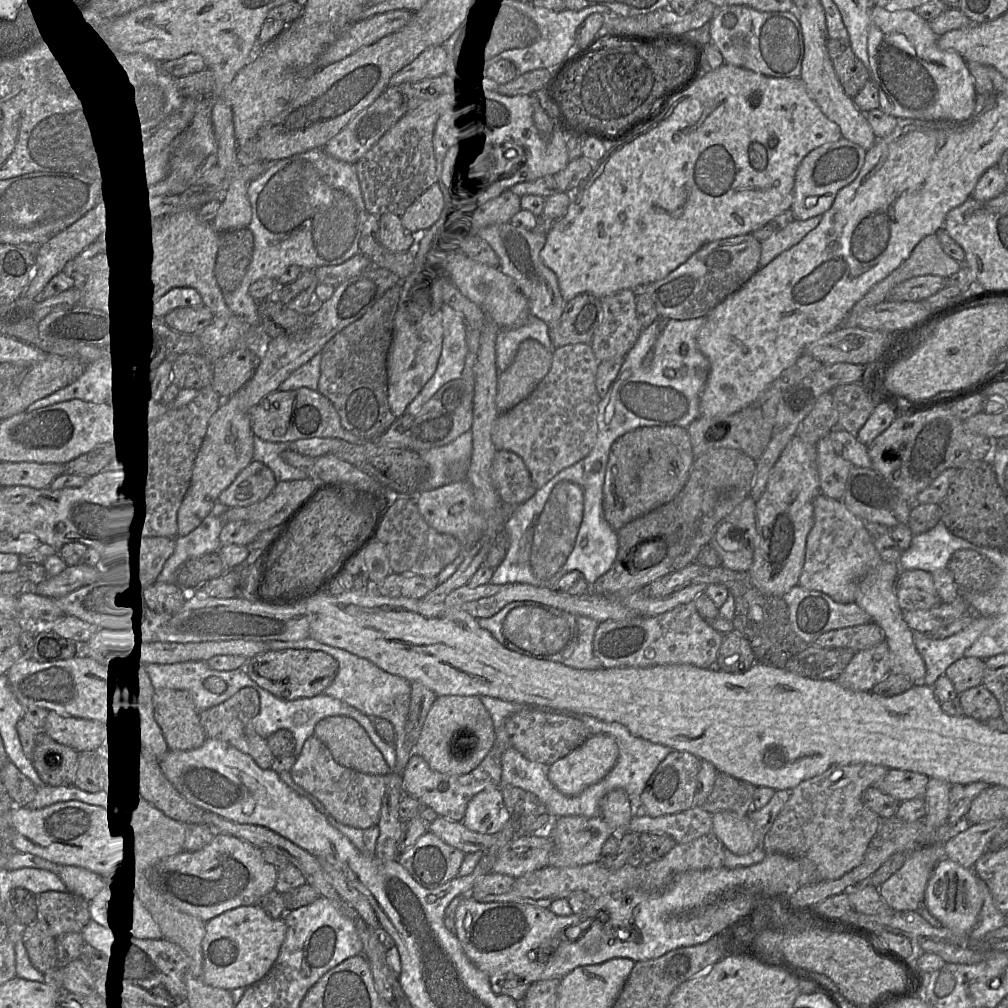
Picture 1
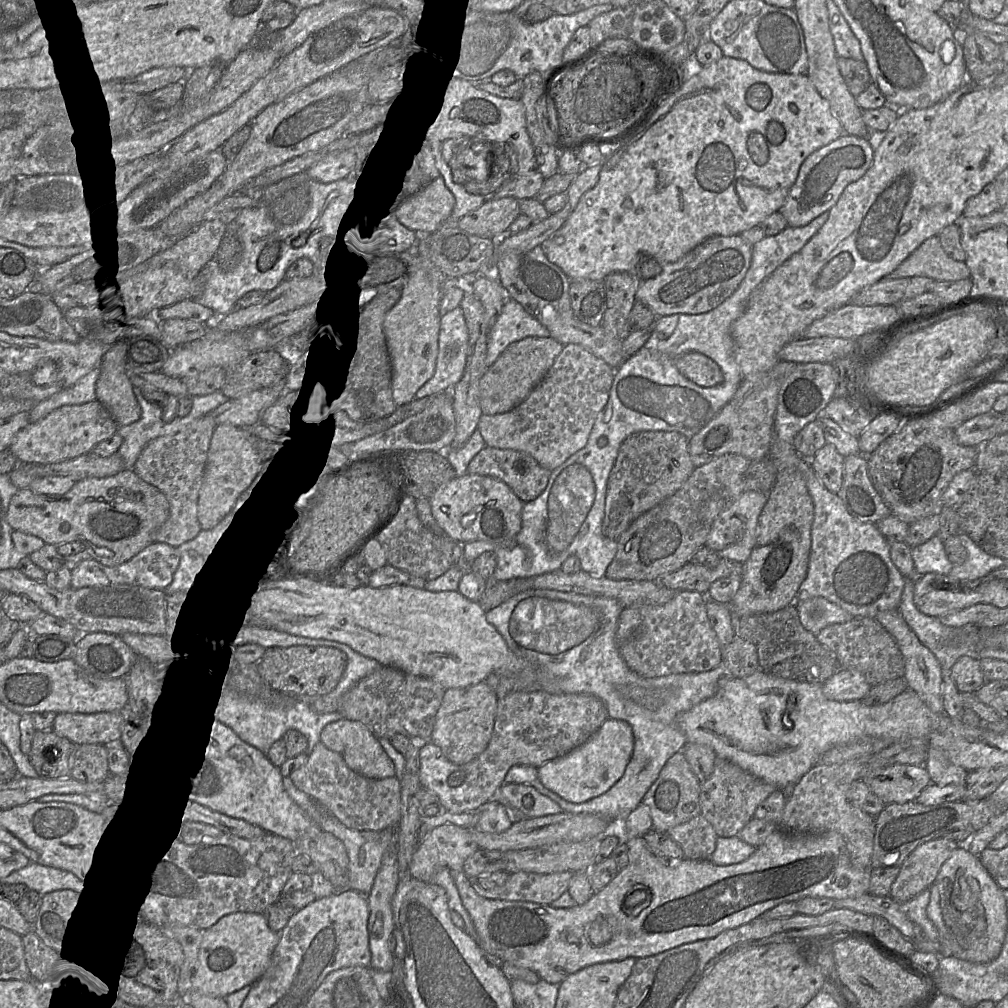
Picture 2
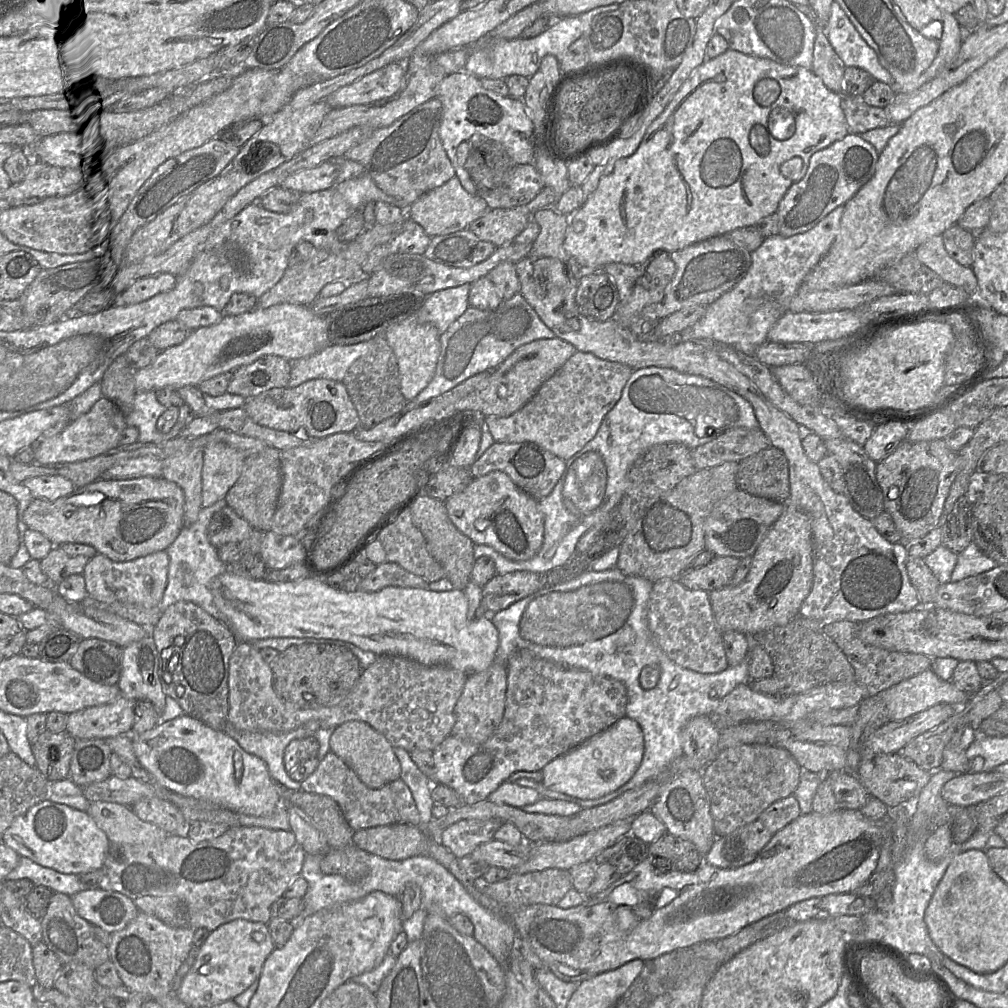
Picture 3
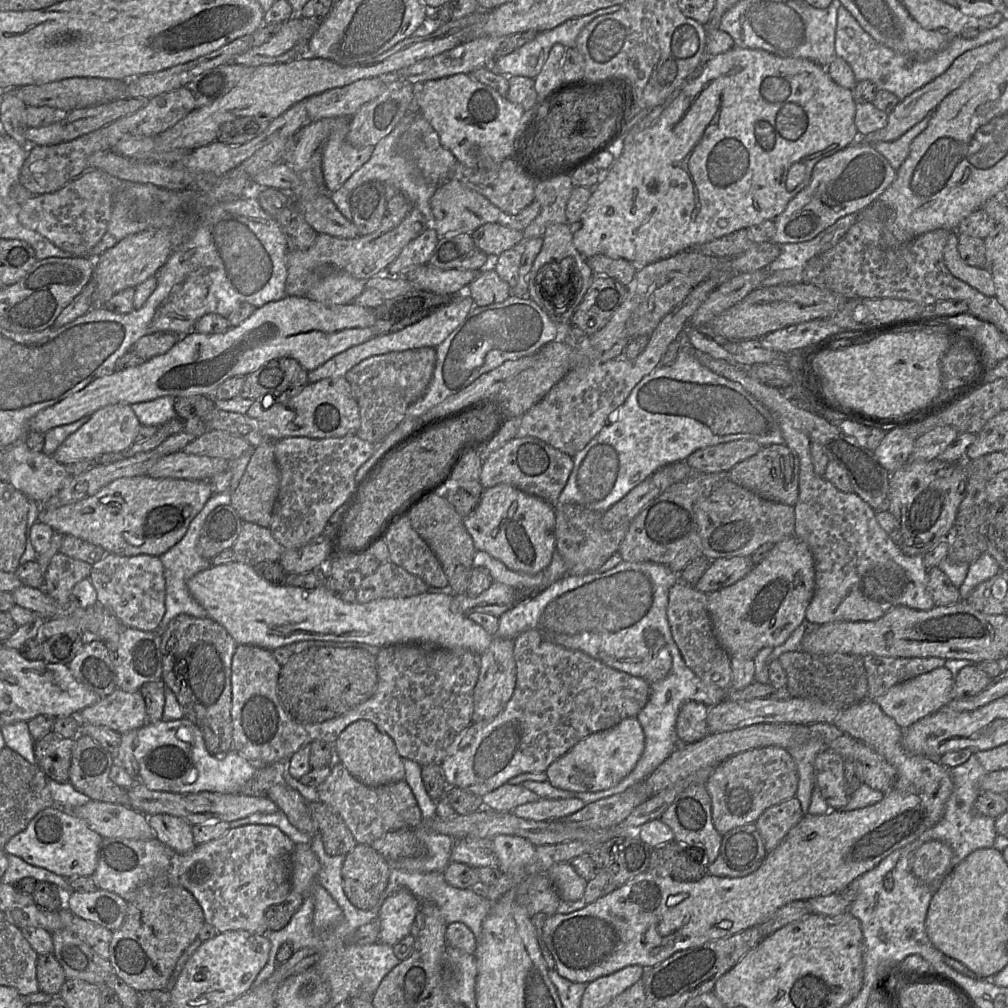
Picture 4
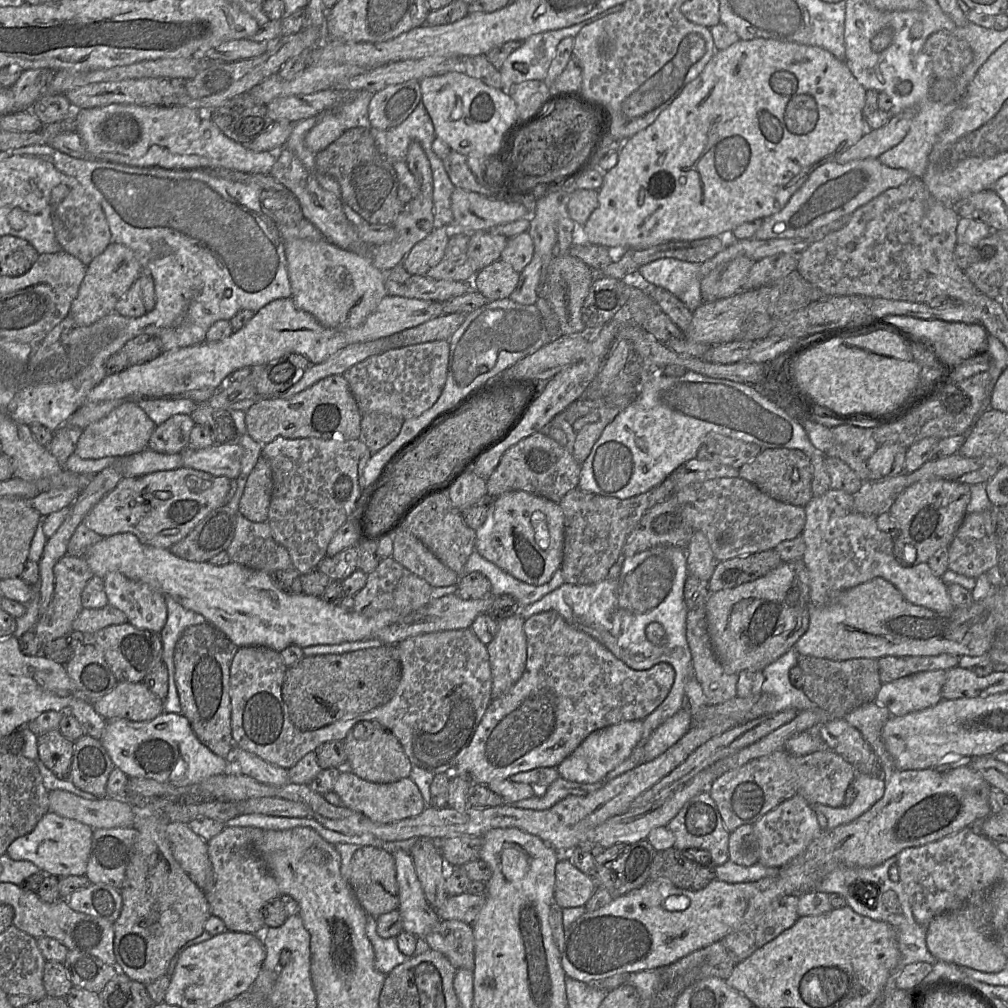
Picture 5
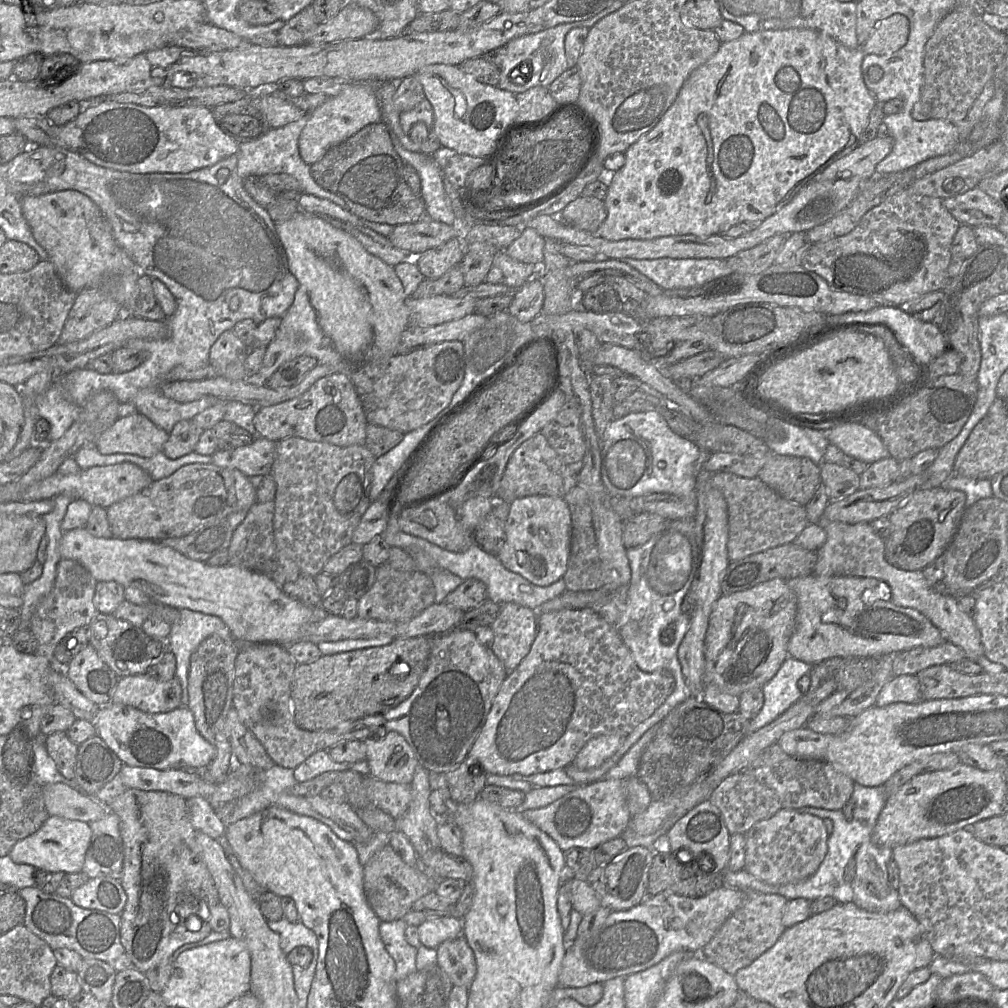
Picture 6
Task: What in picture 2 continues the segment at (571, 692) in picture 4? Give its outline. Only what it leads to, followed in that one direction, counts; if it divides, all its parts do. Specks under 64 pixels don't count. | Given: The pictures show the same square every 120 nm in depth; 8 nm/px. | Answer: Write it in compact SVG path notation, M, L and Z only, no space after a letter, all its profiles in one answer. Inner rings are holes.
M512 691L498 699L488 746L470 762L455 764L429 740L420 744L420 786L435 793L445 811L455 814L476 812L505 783L505 776L512 766L539 768L584 744L607 719L610 718L605 703L591 694Z

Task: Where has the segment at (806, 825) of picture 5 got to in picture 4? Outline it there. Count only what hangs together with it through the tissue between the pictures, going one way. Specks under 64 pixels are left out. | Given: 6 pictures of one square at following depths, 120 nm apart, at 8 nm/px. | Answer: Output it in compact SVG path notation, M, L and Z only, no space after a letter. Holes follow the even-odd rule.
M795 796L767 808L755 821L766 852L774 850L805 814Z

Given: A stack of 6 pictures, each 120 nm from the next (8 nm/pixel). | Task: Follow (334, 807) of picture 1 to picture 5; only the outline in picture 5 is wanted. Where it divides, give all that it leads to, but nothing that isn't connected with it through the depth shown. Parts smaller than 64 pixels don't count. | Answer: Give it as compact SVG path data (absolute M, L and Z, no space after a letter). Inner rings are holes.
M343 768L335 782L333 792L340 797L342 806L358 811L380 824L417 816L427 807L419 788L410 778L403 778L391 783L373 783L358 777L349 769Z

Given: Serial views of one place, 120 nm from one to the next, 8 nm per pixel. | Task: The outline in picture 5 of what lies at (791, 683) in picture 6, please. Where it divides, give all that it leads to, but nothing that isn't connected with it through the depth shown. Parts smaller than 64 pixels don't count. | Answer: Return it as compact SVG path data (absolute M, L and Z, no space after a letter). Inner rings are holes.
M791 649L763 670L762 692L766 695L766 714L795 709L798 712L816 709L801 689L795 688L789 680L791 668L797 666L799 654Z

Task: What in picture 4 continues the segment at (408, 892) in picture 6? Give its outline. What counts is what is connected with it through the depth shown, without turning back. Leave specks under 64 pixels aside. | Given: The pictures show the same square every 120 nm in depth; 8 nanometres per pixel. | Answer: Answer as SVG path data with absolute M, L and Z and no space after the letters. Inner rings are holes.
M358 843L346 854L342 866L345 893L359 909L375 907L385 891L391 861L385 859L369 844Z

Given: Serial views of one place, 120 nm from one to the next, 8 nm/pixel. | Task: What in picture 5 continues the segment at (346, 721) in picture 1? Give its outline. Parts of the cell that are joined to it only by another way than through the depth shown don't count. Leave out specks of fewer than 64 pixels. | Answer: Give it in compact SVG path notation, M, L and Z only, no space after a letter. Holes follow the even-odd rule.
M362 721L343 740L347 754L346 769L373 783L391 783L410 778L412 763L397 737L377 721Z

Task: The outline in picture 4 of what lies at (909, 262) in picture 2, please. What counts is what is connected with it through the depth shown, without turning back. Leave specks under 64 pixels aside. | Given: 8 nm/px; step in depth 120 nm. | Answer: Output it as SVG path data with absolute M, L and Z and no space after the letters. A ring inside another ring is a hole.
M952 231L943 249L945 266L950 273L988 297L995 297L995 287L990 271L964 263L957 251L958 234Z

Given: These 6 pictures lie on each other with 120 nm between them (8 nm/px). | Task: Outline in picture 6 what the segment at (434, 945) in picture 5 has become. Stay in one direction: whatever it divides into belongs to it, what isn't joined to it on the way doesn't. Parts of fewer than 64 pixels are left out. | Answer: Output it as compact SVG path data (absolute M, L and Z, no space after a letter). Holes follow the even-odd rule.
M464 936L446 940L437 948L437 965L455 986L470 988L477 966L474 953Z

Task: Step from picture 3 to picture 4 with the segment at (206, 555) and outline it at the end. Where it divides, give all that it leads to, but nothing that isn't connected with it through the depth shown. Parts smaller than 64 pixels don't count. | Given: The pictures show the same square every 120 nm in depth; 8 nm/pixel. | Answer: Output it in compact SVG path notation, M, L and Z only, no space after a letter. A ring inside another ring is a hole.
M230 490L224 491L220 494L213 494L205 503L202 510L193 518L183 538L167 552L159 556L164 567L166 590L165 614L158 630L155 631L159 635L167 628L170 621L180 614L186 614L196 618L205 618L208 616L206 610L190 595L187 583L195 574L211 566L211 560L205 559L197 551L198 540L207 516L215 508L222 505L229 505L231 502L230 494Z

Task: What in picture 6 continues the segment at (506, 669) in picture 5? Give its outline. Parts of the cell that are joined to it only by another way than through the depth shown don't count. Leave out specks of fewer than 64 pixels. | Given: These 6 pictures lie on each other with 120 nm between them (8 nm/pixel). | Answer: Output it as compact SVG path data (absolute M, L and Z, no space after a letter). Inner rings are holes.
M513 602L503 603L500 612L491 624L494 641L491 651L503 663L508 672L513 671L528 655L538 631L538 612Z

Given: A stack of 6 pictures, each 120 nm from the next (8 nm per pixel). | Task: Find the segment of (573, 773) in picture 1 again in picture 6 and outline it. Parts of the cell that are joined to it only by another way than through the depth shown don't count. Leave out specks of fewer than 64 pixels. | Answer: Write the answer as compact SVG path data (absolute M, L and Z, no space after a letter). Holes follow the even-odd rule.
M603 734L590 739L572 764L580 770L599 767L622 745L627 735Z

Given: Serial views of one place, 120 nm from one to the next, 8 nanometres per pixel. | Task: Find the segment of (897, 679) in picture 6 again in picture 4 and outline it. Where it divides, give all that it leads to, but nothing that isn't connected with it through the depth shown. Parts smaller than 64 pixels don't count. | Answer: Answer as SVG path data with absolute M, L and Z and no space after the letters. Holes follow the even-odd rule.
M939 667L892 686L882 695L876 697L874 701L900 728L905 729L945 707L949 701L954 699L953 697L954 680L952 673L945 667Z

